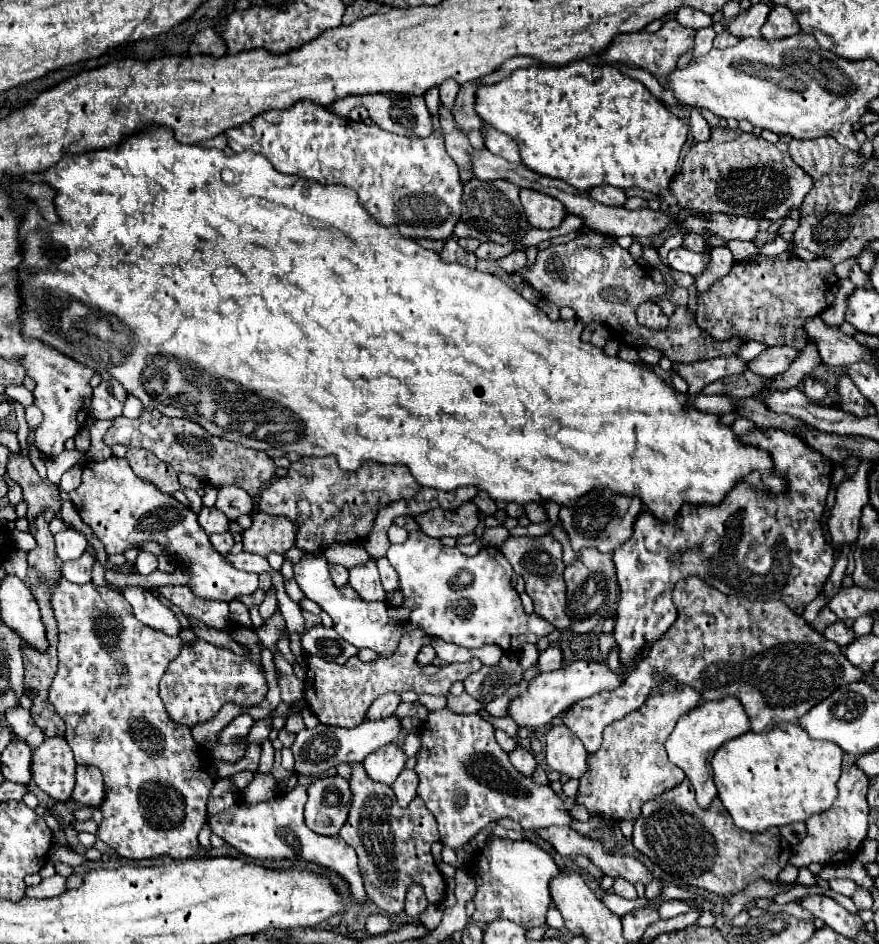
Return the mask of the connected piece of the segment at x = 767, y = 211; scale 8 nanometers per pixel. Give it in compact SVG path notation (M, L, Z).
M714 127L708 141L694 143L688 149L680 173L672 179L668 191L678 199L682 209L696 213L724 213L778 221L786 217L790 207L800 205L810 189L812 179L786 151L780 151L760 135Z

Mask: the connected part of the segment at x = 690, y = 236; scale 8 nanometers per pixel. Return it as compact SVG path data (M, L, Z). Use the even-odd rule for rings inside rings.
M684 233L684 247L690 249L690 251L710 251L710 249L704 245L702 237L700 237L700 235L694 235L694 233Z

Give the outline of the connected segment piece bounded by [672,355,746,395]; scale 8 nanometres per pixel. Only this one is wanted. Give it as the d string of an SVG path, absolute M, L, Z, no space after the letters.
M716 357L696 363L672 363L672 369L688 383L688 393L698 395L708 383L746 371L746 361L738 357Z

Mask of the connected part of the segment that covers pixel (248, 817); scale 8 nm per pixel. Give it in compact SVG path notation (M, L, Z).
M296 785L296 789L292 789L288 793L278 793L274 799L262 801L252 807L248 807L244 803L236 803L228 811L210 817L208 827L212 833L222 837L228 845L236 847L240 853L244 853L252 859L260 859L260 861L300 859L300 861L310 861L314 865L320 865L328 871L334 871L348 883L352 901L360 907L366 905L368 895L364 893L364 885L362 885L362 877L360 877L360 869L358 869L358 861L356 861L356 851L340 835L324 837L324 835L310 831L306 827L304 815L302 815L304 803L306 803L306 789L304 789L304 785Z

